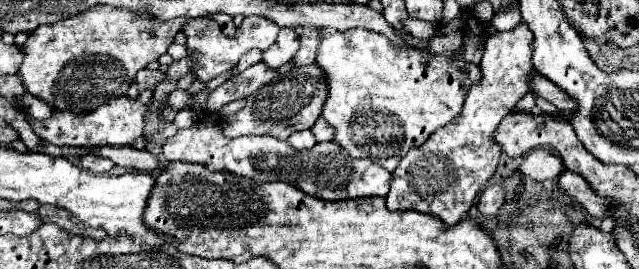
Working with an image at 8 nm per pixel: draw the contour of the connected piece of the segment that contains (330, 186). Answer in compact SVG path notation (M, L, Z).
M197 121L189 129L177 131L163 145L163 155L169 161L201 161L209 165L209 169L229 171L233 175L249 177L249 179L275 179L295 185L297 189L329 201L339 199L355 199L355 197L387 197L391 185L391 173L381 165L369 159L351 159L345 149L341 149L335 141L317 143L313 149L305 153L297 153L289 143L277 141L275 137L241 137L227 139L221 135L221 125Z

